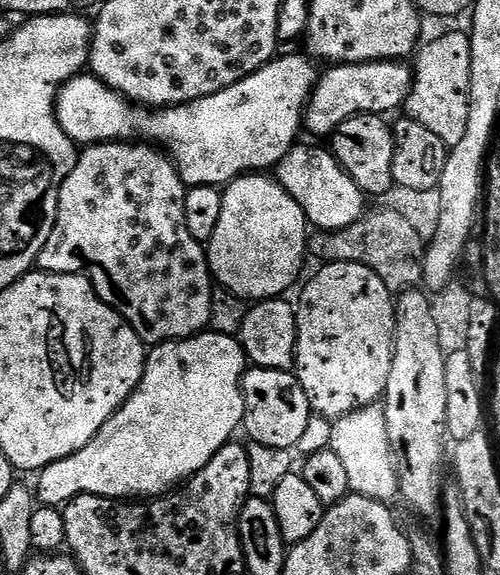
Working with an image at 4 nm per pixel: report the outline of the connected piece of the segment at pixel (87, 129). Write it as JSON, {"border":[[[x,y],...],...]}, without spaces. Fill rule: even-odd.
{"border":[[[287,54],[282,56],[276,56],[267,62],[259,70],[255,70],[249,76],[245,76],[237,84],[233,84],[229,88],[225,88],[221,92],[213,92],[209,96],[204,98],[198,98],[192,102],[185,102],[181,106],[164,106],[162,108],[152,108],[150,106],[144,106],[142,104],[132,104],[128,99],[124,98],[122,94],[118,94],[117,91],[111,90],[106,86],[103,81],[96,78],[94,74],[90,72],[84,72],[76,74],[67,82],[64,82],[62,86],[58,87],[57,97],[55,99],[55,115],[57,120],[61,124],[61,128],[65,132],[65,136],[69,136],[69,140],[73,140],[76,147],[86,148],[88,146],[98,146],[101,142],[130,142],[132,140],[138,140],[143,144],[154,144],[156,147],[162,148],[167,157],[171,159],[175,164],[175,170],[181,176],[181,180],[184,184],[190,188],[193,186],[213,186],[216,188],[226,187],[228,182],[235,181],[236,178],[249,174],[252,172],[267,172],[272,168],[279,165],[279,161],[286,156],[297,144],[295,138],[301,134],[301,127],[305,122],[305,111],[307,108],[307,102],[311,99],[312,92],[315,91],[315,84],[319,80],[320,71],[315,70],[316,63],[312,61],[310,57],[299,54]]]}

